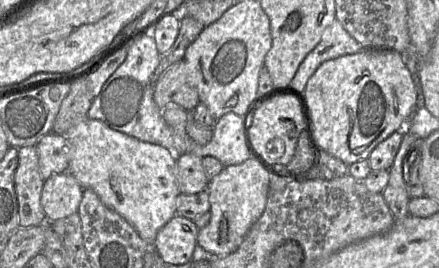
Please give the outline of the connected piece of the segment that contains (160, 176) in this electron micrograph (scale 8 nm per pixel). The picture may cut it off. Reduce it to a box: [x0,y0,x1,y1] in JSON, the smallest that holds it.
[65,117,180,244]

